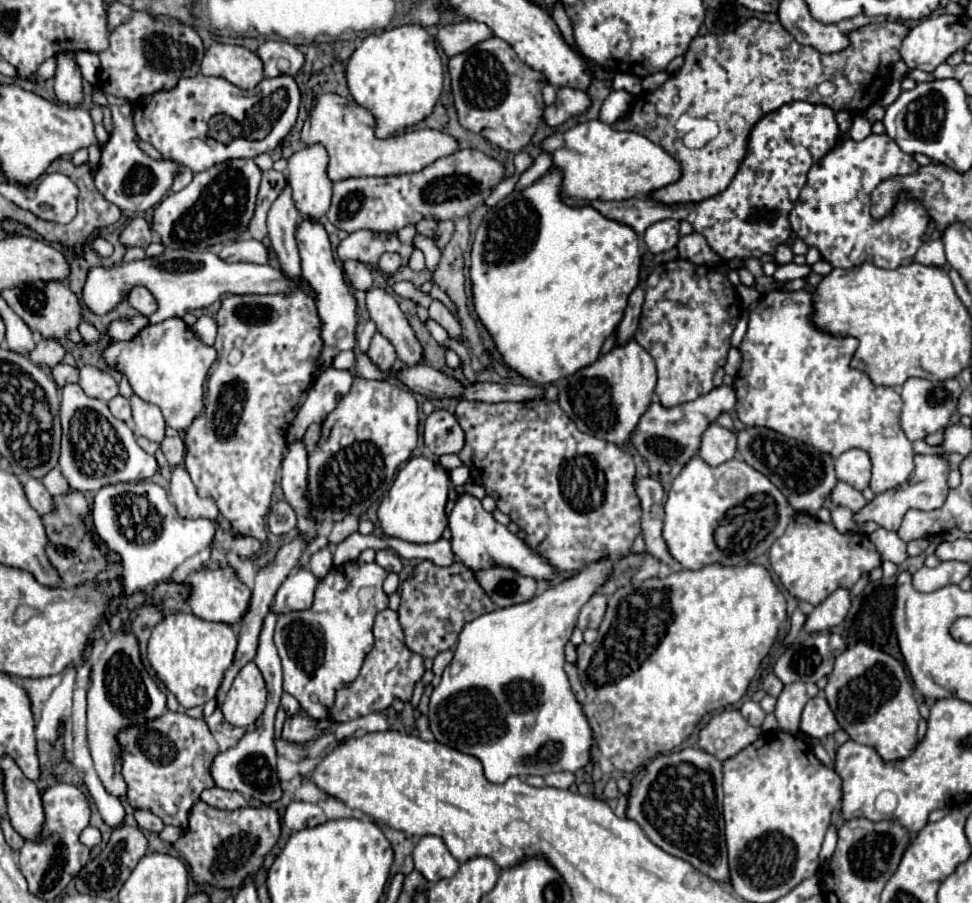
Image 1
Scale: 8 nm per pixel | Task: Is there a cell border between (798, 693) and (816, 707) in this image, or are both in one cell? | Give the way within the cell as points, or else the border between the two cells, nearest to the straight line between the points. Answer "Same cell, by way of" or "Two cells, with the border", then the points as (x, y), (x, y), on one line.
Two cells, with the border (800, 732), (801, 714), (805, 709), (805, 704), (807, 704), (807, 702), (811, 700), (811, 698), (814, 698), (815, 696), (818, 696), (821, 693)

